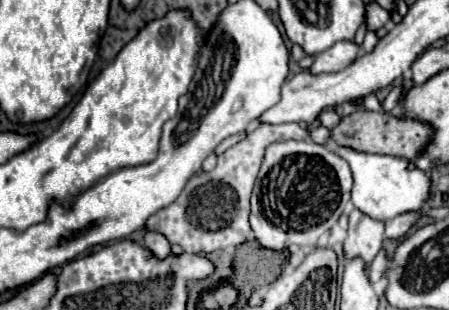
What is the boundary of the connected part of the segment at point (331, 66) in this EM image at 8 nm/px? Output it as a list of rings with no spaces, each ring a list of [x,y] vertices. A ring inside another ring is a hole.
[[[354,41],[348,43],[336,43],[330,49],[322,51],[320,55],[314,57],[312,67],[308,69],[312,75],[320,75],[320,73],[336,73],[342,71],[344,67],[348,67],[360,53],[360,47]]]

